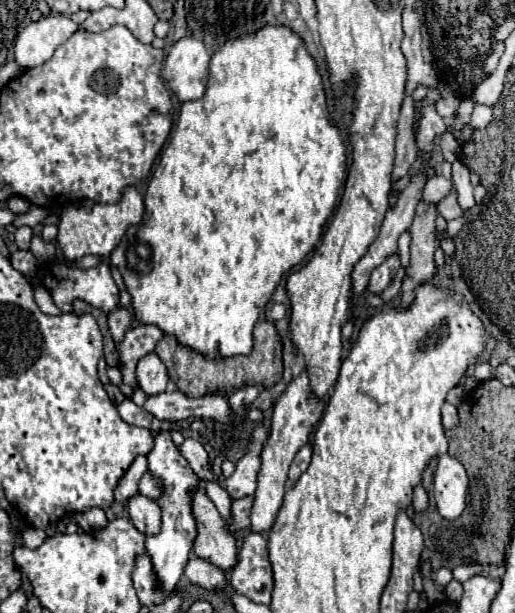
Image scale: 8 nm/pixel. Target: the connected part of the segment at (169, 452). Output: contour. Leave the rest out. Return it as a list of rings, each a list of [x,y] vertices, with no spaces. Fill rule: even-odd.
[[[159,431],[155,437],[155,447],[147,455],[151,477],[157,481],[161,479],[161,495],[155,499],[161,507],[161,531],[159,535],[149,535],[145,541],[145,553],[151,557],[157,579],[163,589],[175,589],[179,583],[183,569],[189,561],[189,553],[193,549],[193,541],[197,537],[197,521],[193,515],[193,491],[199,491],[199,477],[193,473],[193,469],[187,465],[187,459],[179,455],[171,441],[171,433]]]

